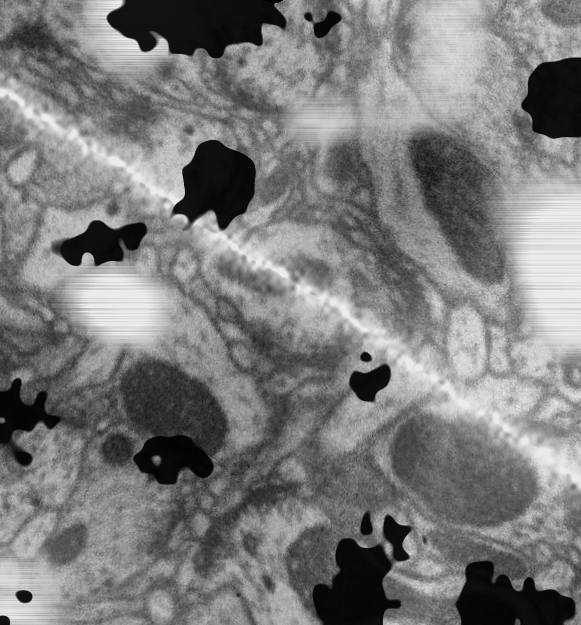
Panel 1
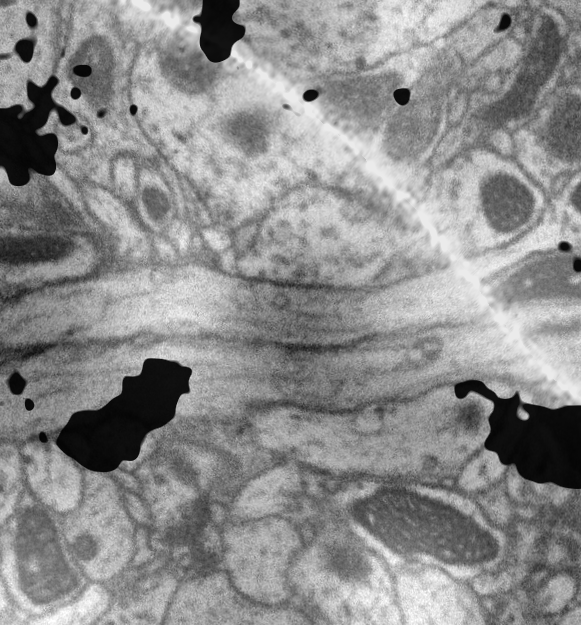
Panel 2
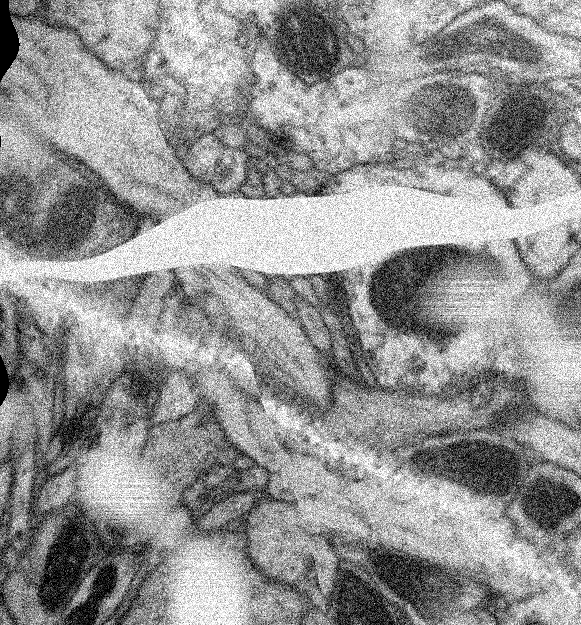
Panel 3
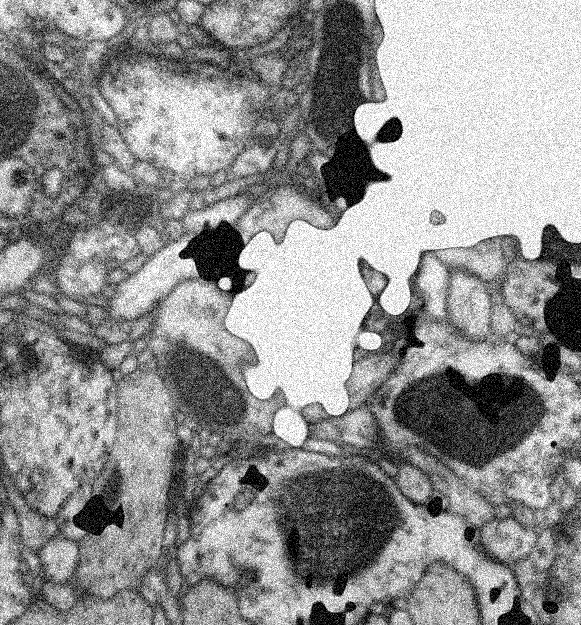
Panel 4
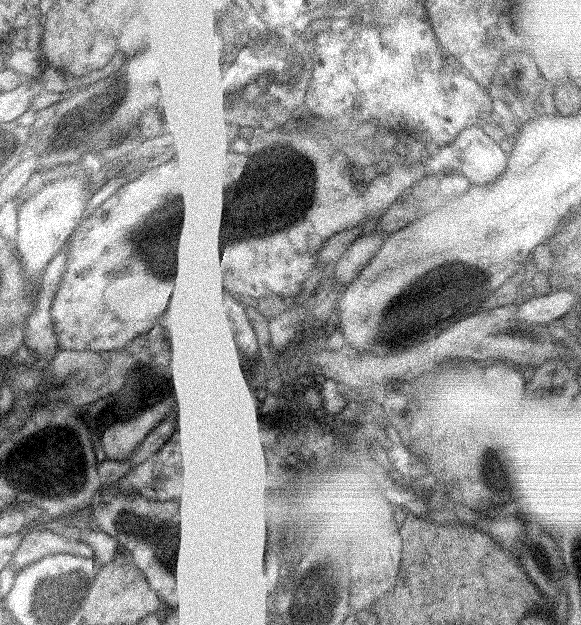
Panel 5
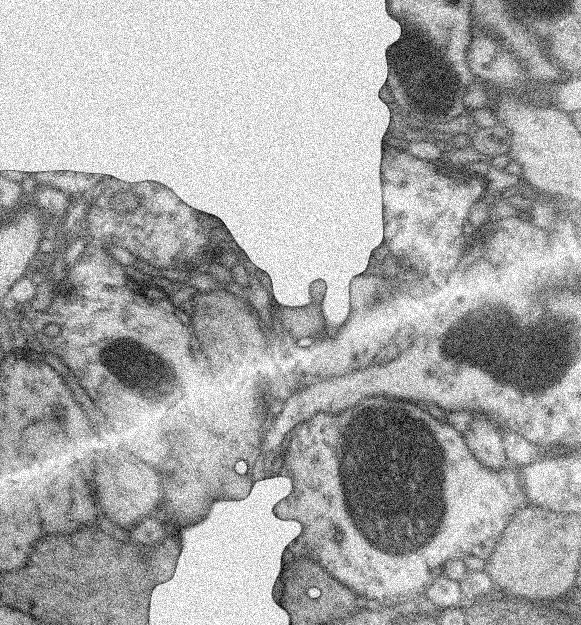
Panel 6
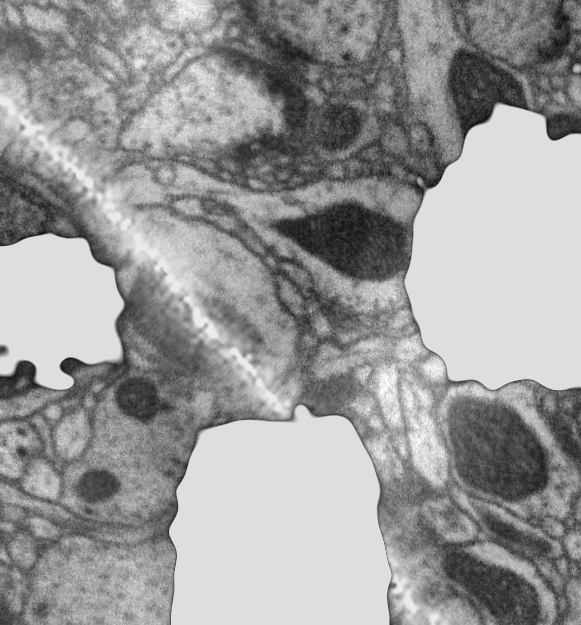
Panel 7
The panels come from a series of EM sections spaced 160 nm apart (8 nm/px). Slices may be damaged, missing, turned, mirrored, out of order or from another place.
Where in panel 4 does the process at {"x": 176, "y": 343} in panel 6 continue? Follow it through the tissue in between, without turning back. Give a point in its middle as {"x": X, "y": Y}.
{"x": 59, "y": 402}

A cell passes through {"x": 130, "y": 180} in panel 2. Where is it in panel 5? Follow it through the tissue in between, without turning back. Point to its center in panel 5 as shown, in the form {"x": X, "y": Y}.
{"x": 238, "y": 209}

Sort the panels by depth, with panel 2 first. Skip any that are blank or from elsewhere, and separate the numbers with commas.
2, 3, 5, 7, 1, 4, 6

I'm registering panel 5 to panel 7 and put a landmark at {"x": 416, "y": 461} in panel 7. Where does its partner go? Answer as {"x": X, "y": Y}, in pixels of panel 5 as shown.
{"x": 136, "y": 458}

